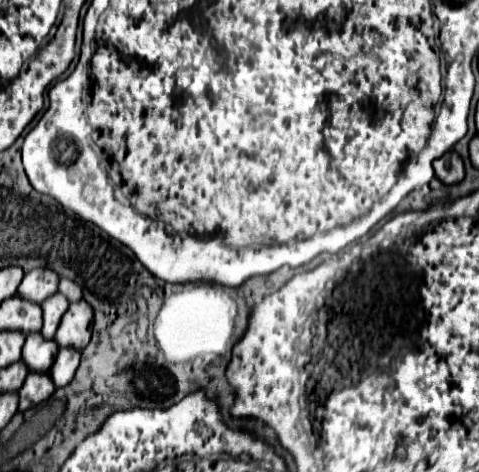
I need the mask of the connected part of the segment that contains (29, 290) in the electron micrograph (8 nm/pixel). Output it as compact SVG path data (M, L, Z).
M34 268L24 274L24 280L18 286L18 294L26 300L42 304L42 300L58 292L58 280L58 274L50 268Z

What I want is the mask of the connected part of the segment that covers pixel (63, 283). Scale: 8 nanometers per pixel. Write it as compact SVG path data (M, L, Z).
M62 278L62 280L60 280L60 292L62 292L70 302L78 302L78 300L82 298L82 288L80 288L76 282L68 280L68 278Z

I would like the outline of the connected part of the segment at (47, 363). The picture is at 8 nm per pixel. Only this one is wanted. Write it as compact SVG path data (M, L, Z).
M30 332L26 336L26 344L22 348L22 358L30 370L48 372L56 354L58 354L56 340L44 340L44 336L40 336L40 332Z

